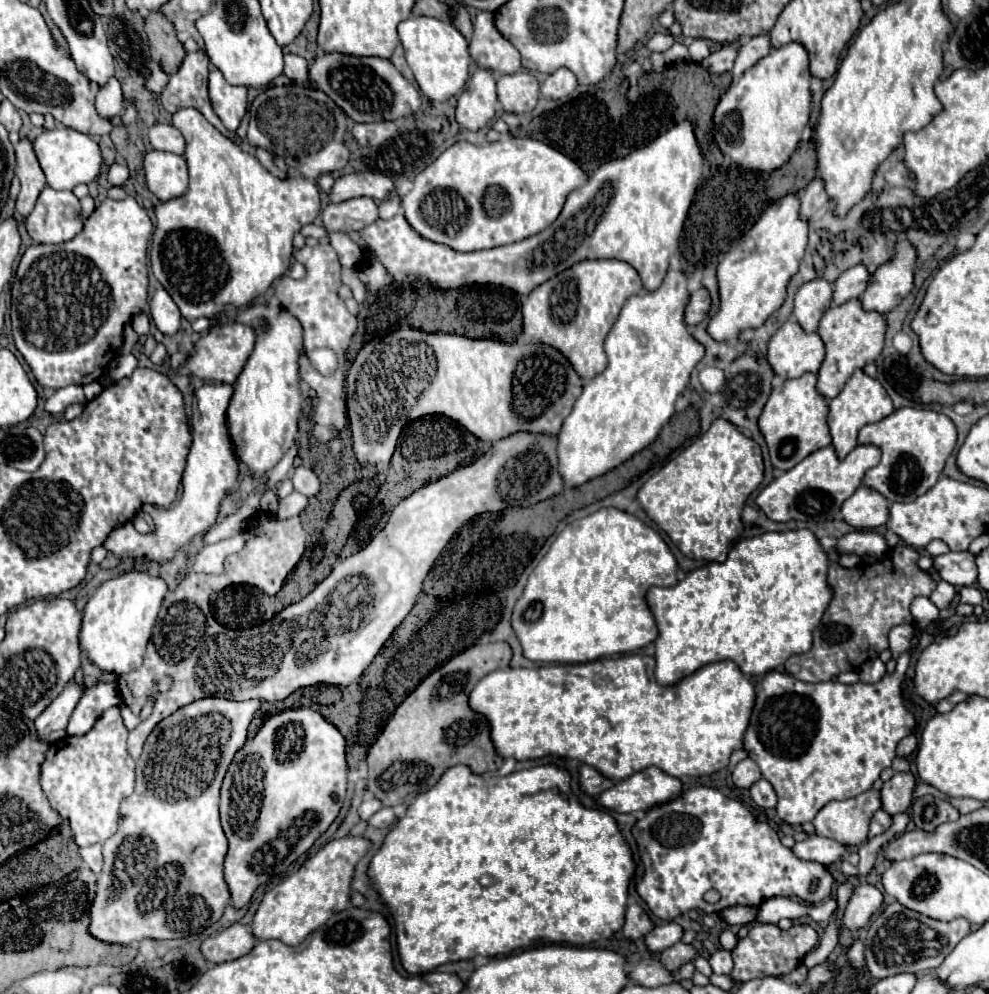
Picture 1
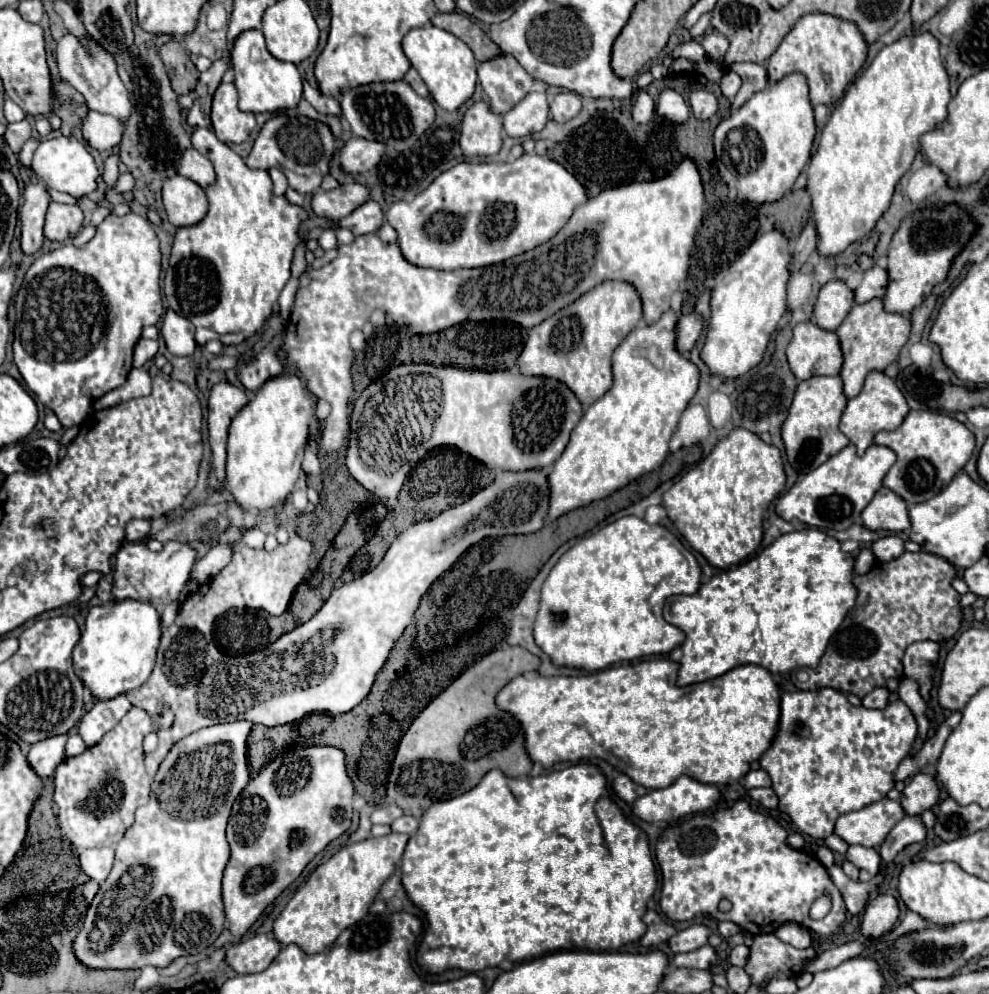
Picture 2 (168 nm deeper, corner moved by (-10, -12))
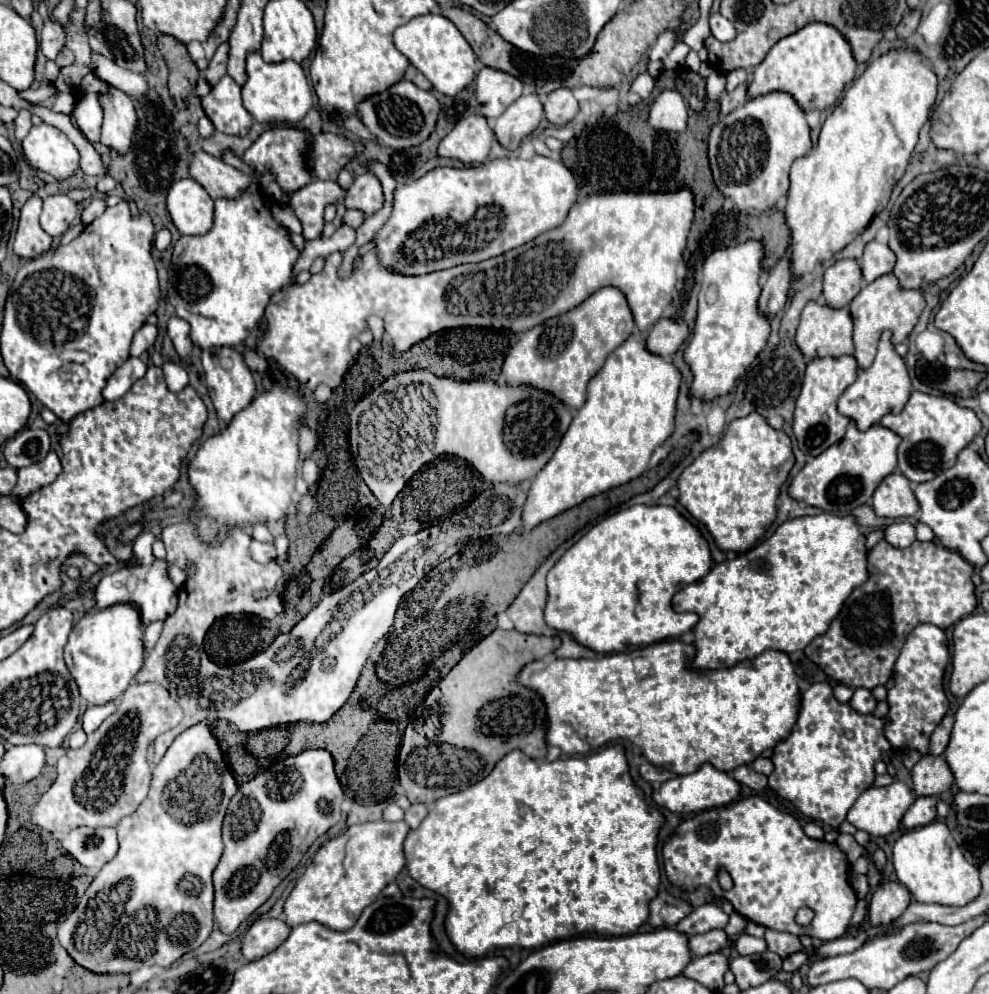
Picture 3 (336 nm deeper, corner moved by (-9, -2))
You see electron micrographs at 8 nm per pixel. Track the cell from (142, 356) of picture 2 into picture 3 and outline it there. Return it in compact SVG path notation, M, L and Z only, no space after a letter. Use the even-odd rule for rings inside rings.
M150 323L142 325L140 331L134 335L130 355L132 355L132 357L140 357L144 351L148 351L148 349L154 345L154 341L156 341L156 333L158 333L158 331L156 331L156 325L150 325Z

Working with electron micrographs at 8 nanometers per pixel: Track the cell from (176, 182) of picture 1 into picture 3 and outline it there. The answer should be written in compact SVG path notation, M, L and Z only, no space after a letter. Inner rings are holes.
M178 179L168 191L168 213L182 235L202 235L212 227L214 203L194 179Z

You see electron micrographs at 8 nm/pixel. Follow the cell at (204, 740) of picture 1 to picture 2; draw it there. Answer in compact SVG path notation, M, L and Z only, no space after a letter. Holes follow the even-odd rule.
M249 721L205 727L181 739L169 751L151 785L147 807L137 809L135 823L117 843L113 869L93 897L83 925L73 939L73 953L79 963L89 969L167 967L177 957L201 953L215 943L225 923L221 899L221 879L229 861L225 827L233 801L249 781L245 739L251 727Z

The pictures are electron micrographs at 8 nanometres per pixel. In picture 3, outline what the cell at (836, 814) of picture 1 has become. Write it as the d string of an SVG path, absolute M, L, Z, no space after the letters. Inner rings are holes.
M902 781L888 787L870 787L850 809L848 821L872 837L886 837L900 827L900 819L914 799L914 791Z

